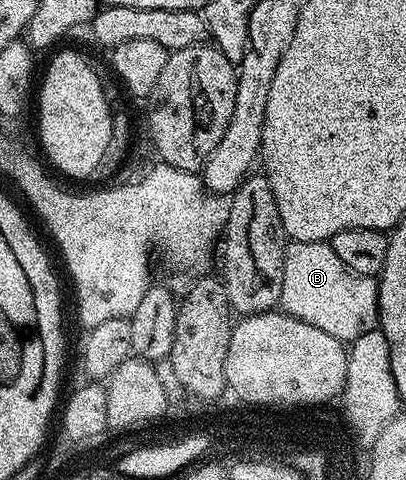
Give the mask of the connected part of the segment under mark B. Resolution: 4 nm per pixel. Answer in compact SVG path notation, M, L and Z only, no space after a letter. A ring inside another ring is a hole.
M291 242L288 245L279 301L286 313L329 332L342 342L355 340L378 325L378 281L370 275L352 272L327 242Z

